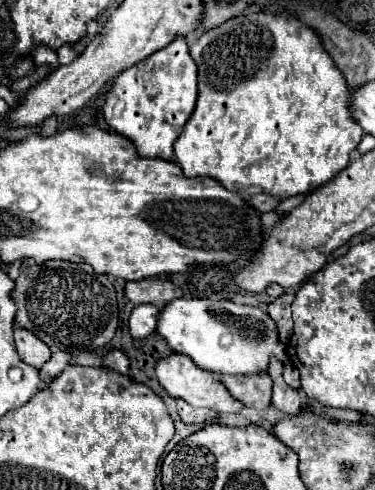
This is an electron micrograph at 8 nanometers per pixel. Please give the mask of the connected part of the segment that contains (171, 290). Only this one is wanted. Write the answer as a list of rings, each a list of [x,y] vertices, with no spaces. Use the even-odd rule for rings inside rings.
[[[144,278],[138,282],[126,282],[126,298],[134,304],[156,304],[164,306],[176,298],[180,298],[184,292],[182,288],[174,286],[168,278]]]

